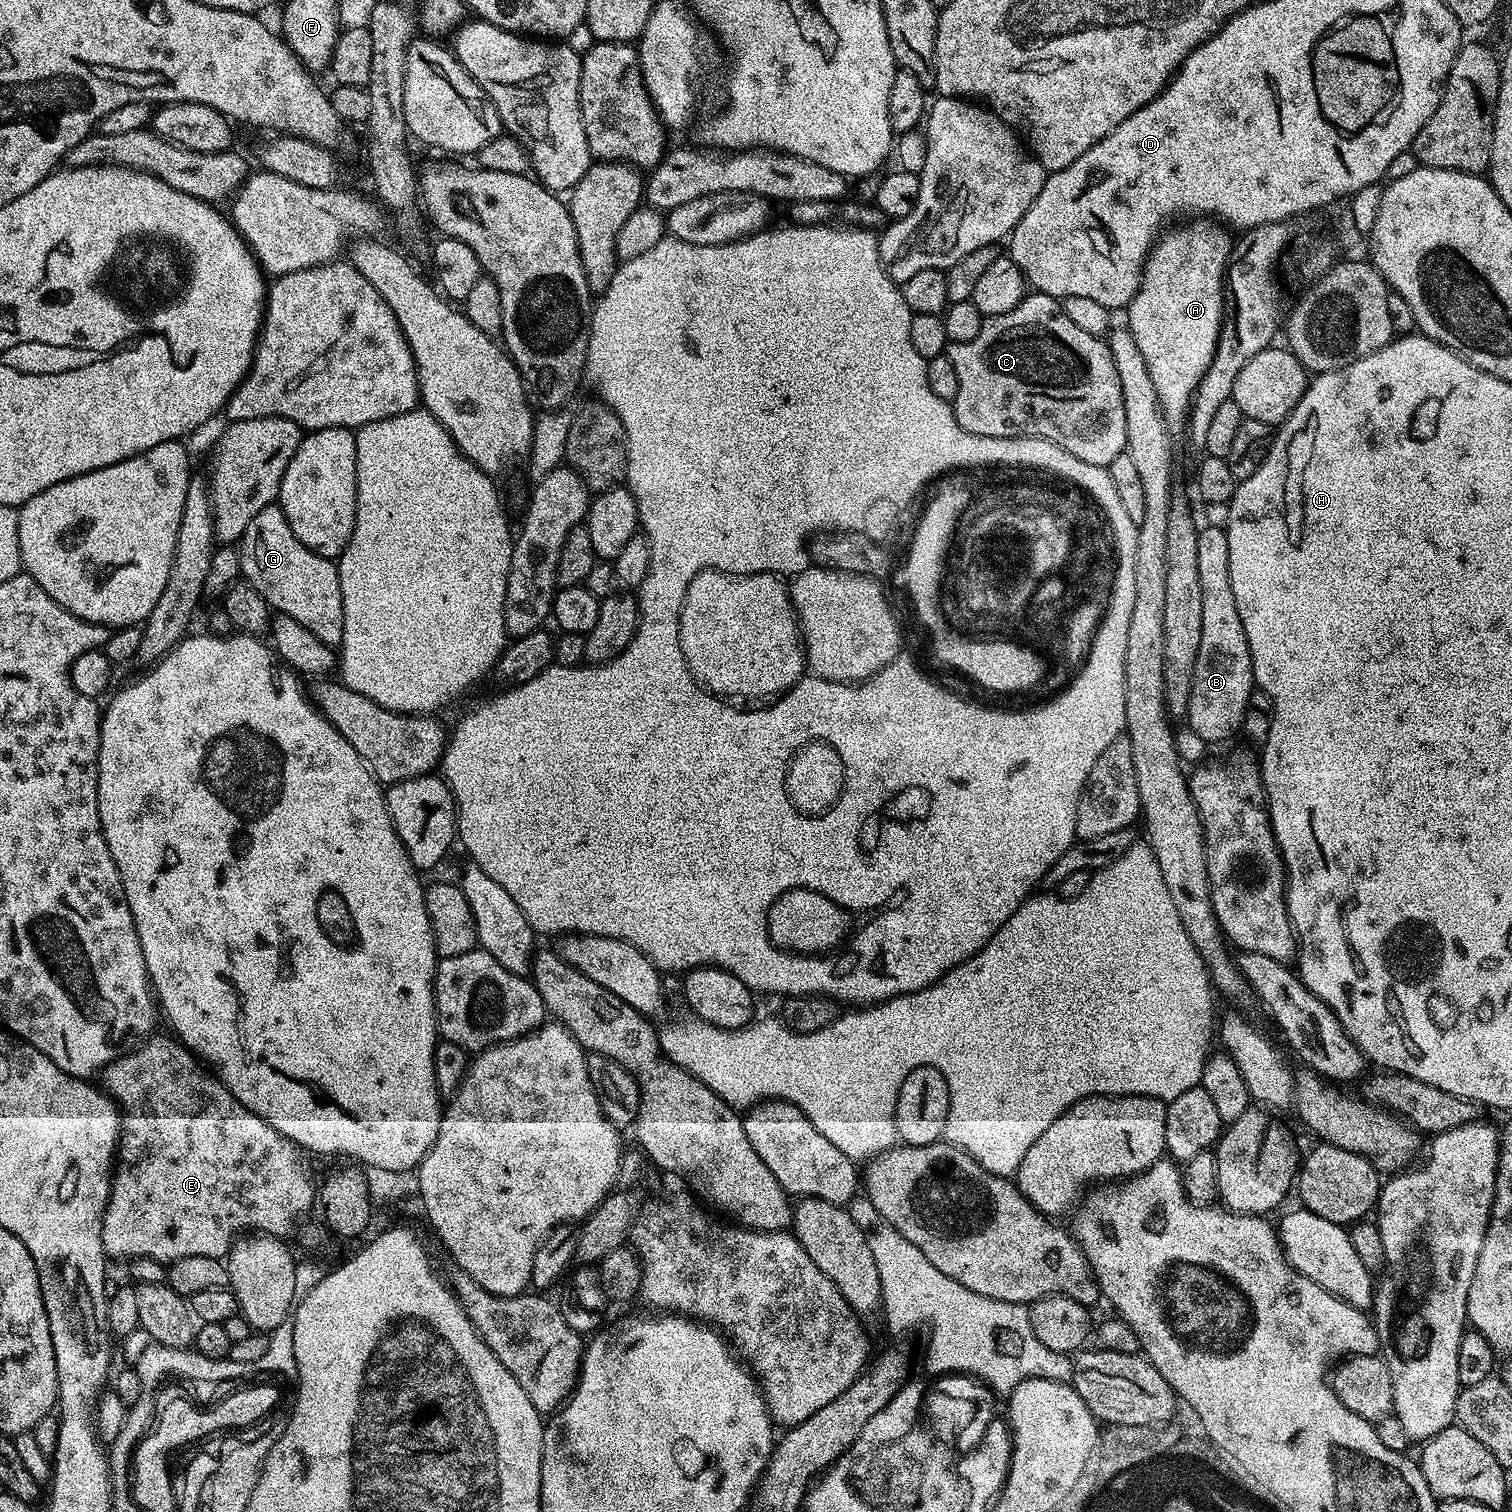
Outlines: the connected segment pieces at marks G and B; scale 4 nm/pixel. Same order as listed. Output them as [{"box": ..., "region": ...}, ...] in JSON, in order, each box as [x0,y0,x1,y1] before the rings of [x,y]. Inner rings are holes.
[{"box":[238,503,344,646],"region":[[[279,503],[266,506],[246,526],[238,541],[240,575],[258,590],[258,594],[277,613],[302,622],[322,642],[333,646],[342,645],[344,611],[342,610],[342,586],[340,569],[329,557],[314,554],[290,530],[286,514]]]},{"box":[1186,526,1254,746],"region":[[[1204,526],[1198,531],[1198,583],[1202,586],[1202,642],[1198,646],[1198,658],[1194,666],[1186,723],[1191,732],[1213,746],[1219,740],[1228,740],[1235,732],[1241,731],[1254,693],[1250,646],[1246,642],[1246,630],[1242,630],[1242,618],[1238,618],[1234,590],[1230,590],[1230,550],[1228,533],[1223,527]]]}]

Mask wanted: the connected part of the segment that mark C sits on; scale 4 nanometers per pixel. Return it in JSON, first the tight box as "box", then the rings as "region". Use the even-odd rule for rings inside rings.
{"box":[946,291,1128,468],"region":[[[1033,291],[1025,295],[1024,300],[1014,310],[1006,314],[989,316],[982,322],[982,330],[978,330],[978,338],[971,342],[949,344],[946,355],[950,362],[954,362],[954,370],[958,374],[958,394],[954,401],[956,421],[962,430],[975,436],[989,436],[990,438],[1014,438],[1015,436],[1037,436],[1043,440],[1054,442],[1062,446],[1074,458],[1082,458],[1082,462],[1090,462],[1090,466],[1107,468],[1118,454],[1126,451],[1128,439],[1126,438],[1126,410],[1122,402],[1122,386],[1118,382],[1118,370],[1114,366],[1114,358],[1110,354],[1107,343],[1094,334],[1086,334],[1070,318],[1066,318],[1063,303],[1057,297],[1047,296],[1041,292]]]}

